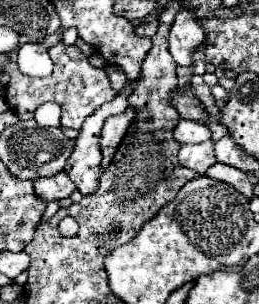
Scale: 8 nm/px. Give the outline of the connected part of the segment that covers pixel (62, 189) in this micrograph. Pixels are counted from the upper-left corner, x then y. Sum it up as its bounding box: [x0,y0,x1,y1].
[33,172,75,202]

